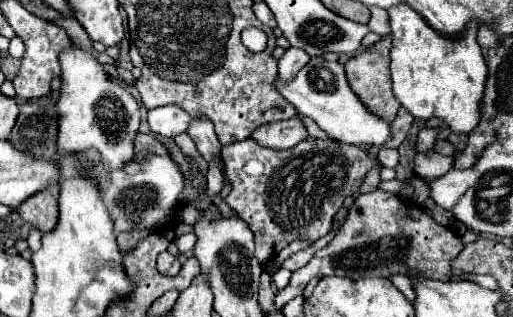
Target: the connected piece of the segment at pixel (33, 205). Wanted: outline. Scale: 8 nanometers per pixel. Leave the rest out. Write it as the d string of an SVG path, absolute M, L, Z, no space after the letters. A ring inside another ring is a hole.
M50 182L46 190L26 198L22 206L18 206L18 214L40 232L52 230L58 220L58 184Z

